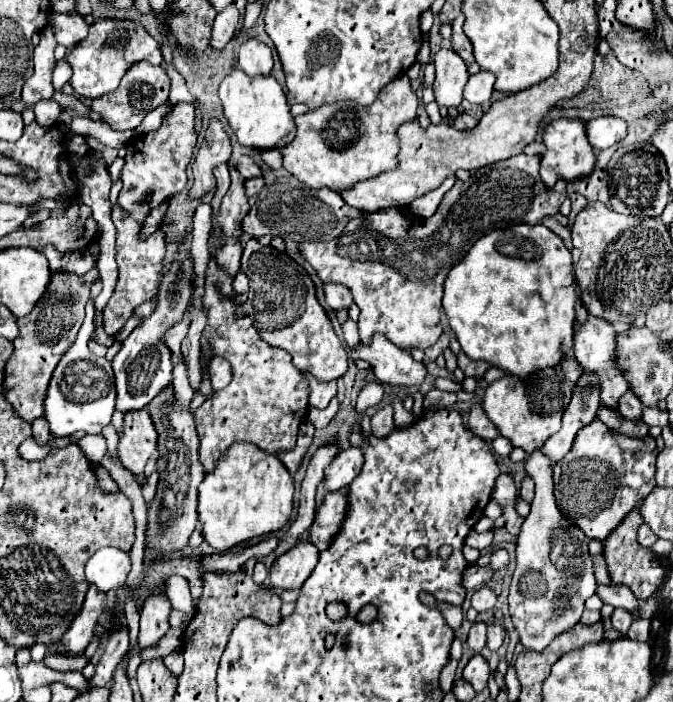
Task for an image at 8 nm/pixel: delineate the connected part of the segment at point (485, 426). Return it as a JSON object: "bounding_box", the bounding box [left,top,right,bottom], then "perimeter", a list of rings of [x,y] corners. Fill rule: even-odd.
{"bounding_box":[469,405,499,441],"perimeter":[[[475,405],[475,407],[471,409],[471,413],[469,413],[469,429],[471,429],[477,437],[487,439],[487,441],[493,441],[493,439],[499,435],[497,427],[493,427],[493,423],[487,419],[487,415],[485,415],[485,411],[483,411],[481,405]]]}

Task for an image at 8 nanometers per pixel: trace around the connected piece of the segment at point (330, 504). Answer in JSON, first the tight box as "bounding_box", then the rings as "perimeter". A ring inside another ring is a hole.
{"bounding_box":[311,487,349,551],"perimeter":[[[349,487],[325,495],[323,505],[315,513],[313,531],[311,531],[311,541],[317,545],[319,551],[329,549],[333,537],[343,527],[347,509],[349,509]]]}

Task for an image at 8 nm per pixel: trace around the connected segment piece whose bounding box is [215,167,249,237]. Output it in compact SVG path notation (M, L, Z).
M229 167L229 175L231 175L231 187L223 197L221 211L215 219L225 235L241 237L241 219L249 211L249 199L245 197L245 185L243 185L245 179L239 175L239 171L235 167Z

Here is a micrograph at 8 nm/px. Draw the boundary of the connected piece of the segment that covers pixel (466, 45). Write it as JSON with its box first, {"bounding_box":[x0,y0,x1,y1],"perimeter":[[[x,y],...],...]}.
{"bounding_box":[451,15,475,65],"perimeter":[[[459,15],[451,25],[453,25],[453,37],[451,37],[451,41],[453,41],[453,49],[455,49],[455,53],[467,63],[467,65],[471,65],[475,59],[473,59],[473,47],[471,47],[471,43],[469,43],[469,37],[463,33],[463,23],[465,23],[465,15]]]}

